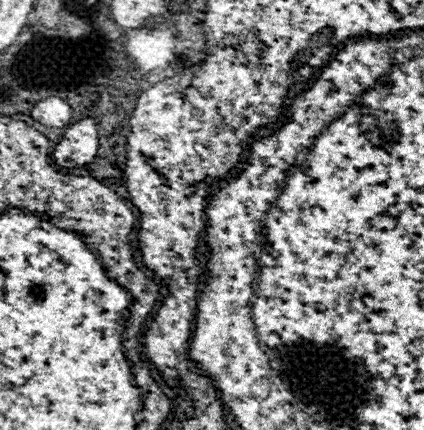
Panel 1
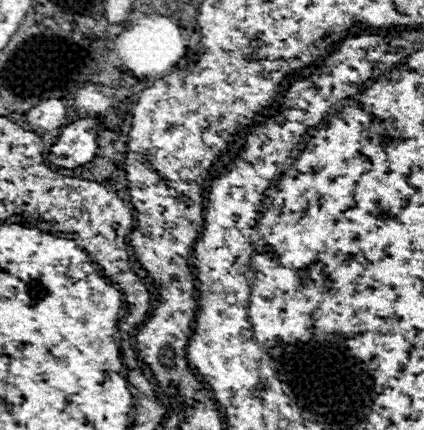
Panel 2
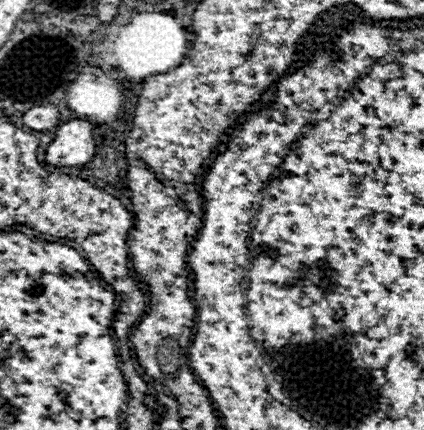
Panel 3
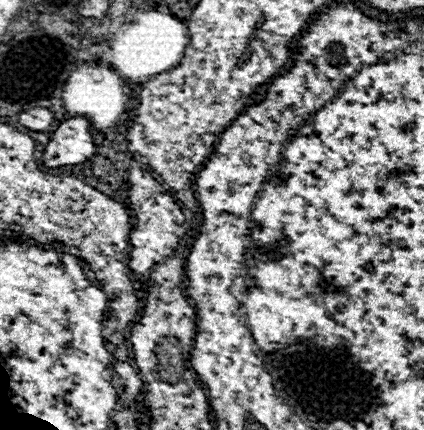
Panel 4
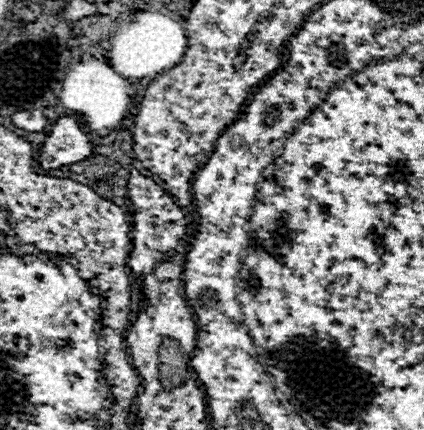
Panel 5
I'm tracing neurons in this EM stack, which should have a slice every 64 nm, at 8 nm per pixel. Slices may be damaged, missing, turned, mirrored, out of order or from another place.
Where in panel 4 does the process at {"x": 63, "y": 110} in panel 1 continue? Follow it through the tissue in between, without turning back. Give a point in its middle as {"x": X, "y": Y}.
{"x": 39, "y": 119}

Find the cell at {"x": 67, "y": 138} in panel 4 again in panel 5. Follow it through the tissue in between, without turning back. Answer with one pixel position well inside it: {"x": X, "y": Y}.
{"x": 66, "y": 144}

